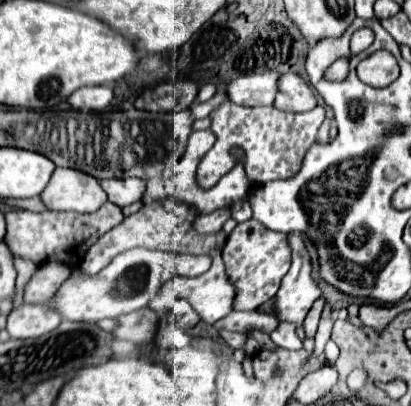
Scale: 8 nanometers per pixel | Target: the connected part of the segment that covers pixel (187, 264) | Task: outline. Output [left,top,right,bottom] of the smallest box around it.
[176,254,212,276]

